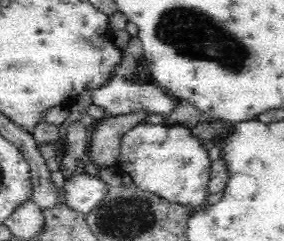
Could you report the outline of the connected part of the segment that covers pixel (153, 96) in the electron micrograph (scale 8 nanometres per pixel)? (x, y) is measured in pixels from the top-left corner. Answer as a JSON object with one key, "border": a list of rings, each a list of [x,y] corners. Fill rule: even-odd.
{"border":[[[115,74],[92,92],[92,104],[101,106],[106,116],[111,117],[133,112],[171,114],[177,108],[177,102],[178,98],[168,95],[155,82],[137,84]]]}

